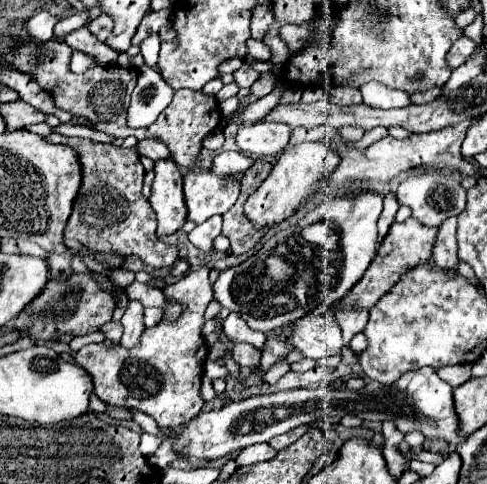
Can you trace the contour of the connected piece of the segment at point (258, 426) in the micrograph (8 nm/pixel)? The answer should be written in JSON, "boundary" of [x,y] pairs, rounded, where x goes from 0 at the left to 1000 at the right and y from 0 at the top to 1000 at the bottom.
{"boundary":[[[864,758],[856,767],[844,767],[840,775],[828,775],[819,787],[786,795],[770,808],[717,808],[708,800],[593,804],[478,829],[470,837],[458,837],[450,849],[417,849],[372,890],[363,928],[384,924],[384,944],[392,948],[396,965],[405,965],[413,948],[450,948],[507,919],[552,911],[614,878],[639,878],[643,870],[688,857],[729,857],[749,870],[803,870],[823,895],[864,890],[877,907],[906,911],[918,924],[938,924],[955,911],[955,903],[943,899],[943,862],[934,849],[930,800],[897,775],[897,762]]]}

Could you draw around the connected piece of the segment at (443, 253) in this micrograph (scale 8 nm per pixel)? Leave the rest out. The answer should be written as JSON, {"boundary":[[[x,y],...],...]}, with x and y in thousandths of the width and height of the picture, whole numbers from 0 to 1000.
{"boundary":[[[922,448],[901,465],[901,486],[893,494],[893,519],[889,519],[889,539],[906,556],[938,556],[938,498],[934,498],[934,477],[938,477],[938,448]]]}

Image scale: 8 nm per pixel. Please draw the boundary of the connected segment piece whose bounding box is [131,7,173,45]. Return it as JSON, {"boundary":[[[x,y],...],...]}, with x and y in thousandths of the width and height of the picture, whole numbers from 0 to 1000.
{"boundary":[[[343,14],[343,19],[331,19],[331,23],[302,23],[298,39],[290,43],[290,52],[281,56],[281,68],[273,76],[273,93],[285,93],[298,76],[310,72],[310,64],[326,64],[331,56],[343,56],[351,52],[351,31],[355,31],[355,14]]]}

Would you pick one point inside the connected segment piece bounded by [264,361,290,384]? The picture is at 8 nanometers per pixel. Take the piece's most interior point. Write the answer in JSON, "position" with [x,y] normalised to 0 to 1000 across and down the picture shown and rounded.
{"position":[573,762]}

